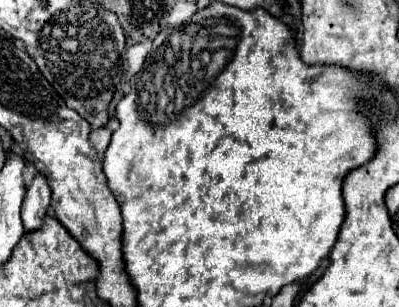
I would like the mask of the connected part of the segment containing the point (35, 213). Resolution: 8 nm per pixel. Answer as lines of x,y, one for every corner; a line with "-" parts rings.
37,174
27,188
23,208
21,208
21,218
25,224
25,232
35,232
43,226
43,218
49,212
49,202
51,202
51,188
45,180
45,176

